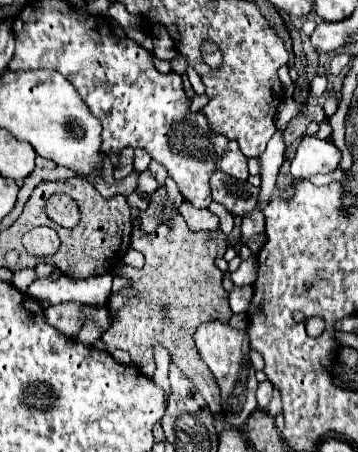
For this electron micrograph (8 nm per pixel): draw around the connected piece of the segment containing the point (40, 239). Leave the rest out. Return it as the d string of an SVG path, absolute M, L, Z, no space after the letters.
M34 228L28 234L24 234L22 244L26 250L34 250L34 256L52 256L56 248L60 246L60 238L52 228Z

